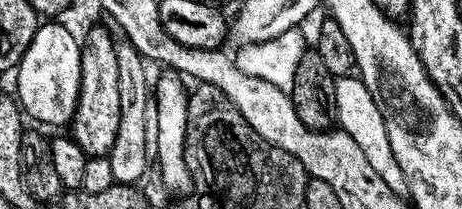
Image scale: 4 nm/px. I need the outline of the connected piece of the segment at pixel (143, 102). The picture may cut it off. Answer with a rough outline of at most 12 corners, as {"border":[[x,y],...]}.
{"border":[[117,42],[119,136],[115,183],[137,184],[151,164],[146,59]]}

